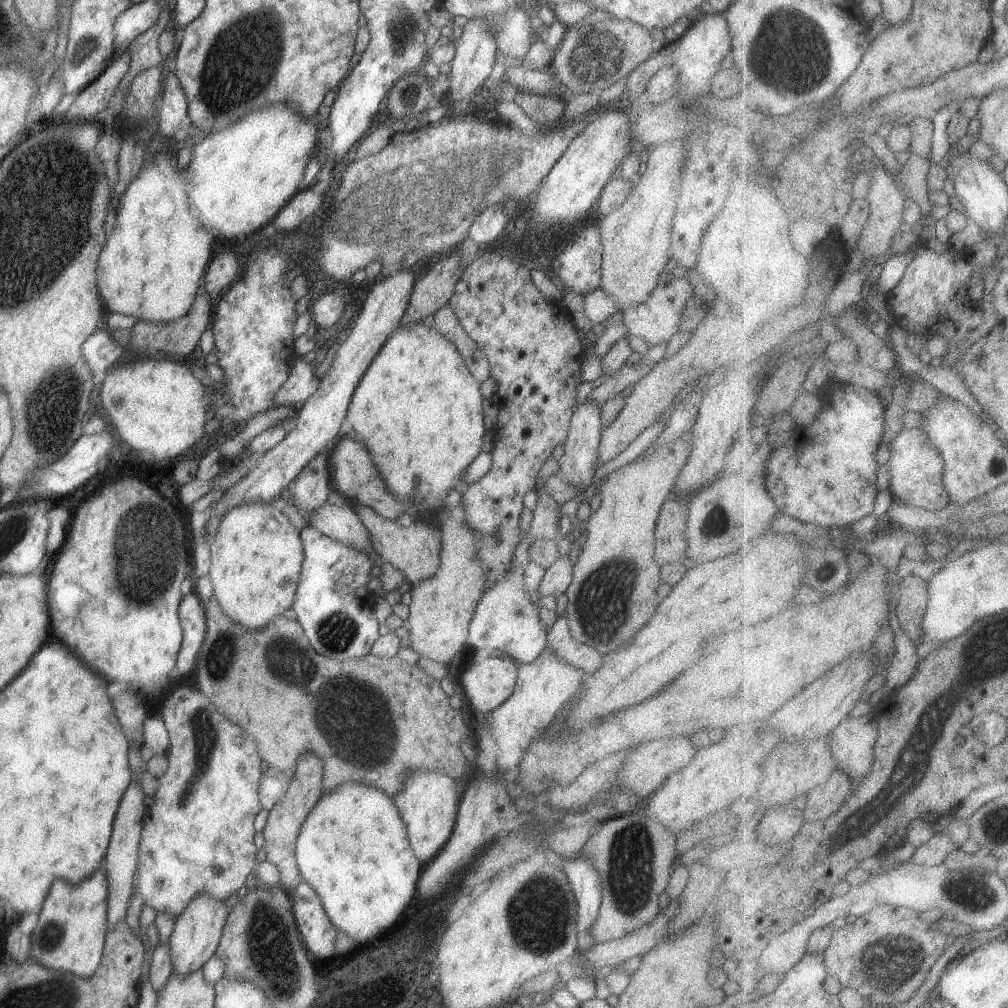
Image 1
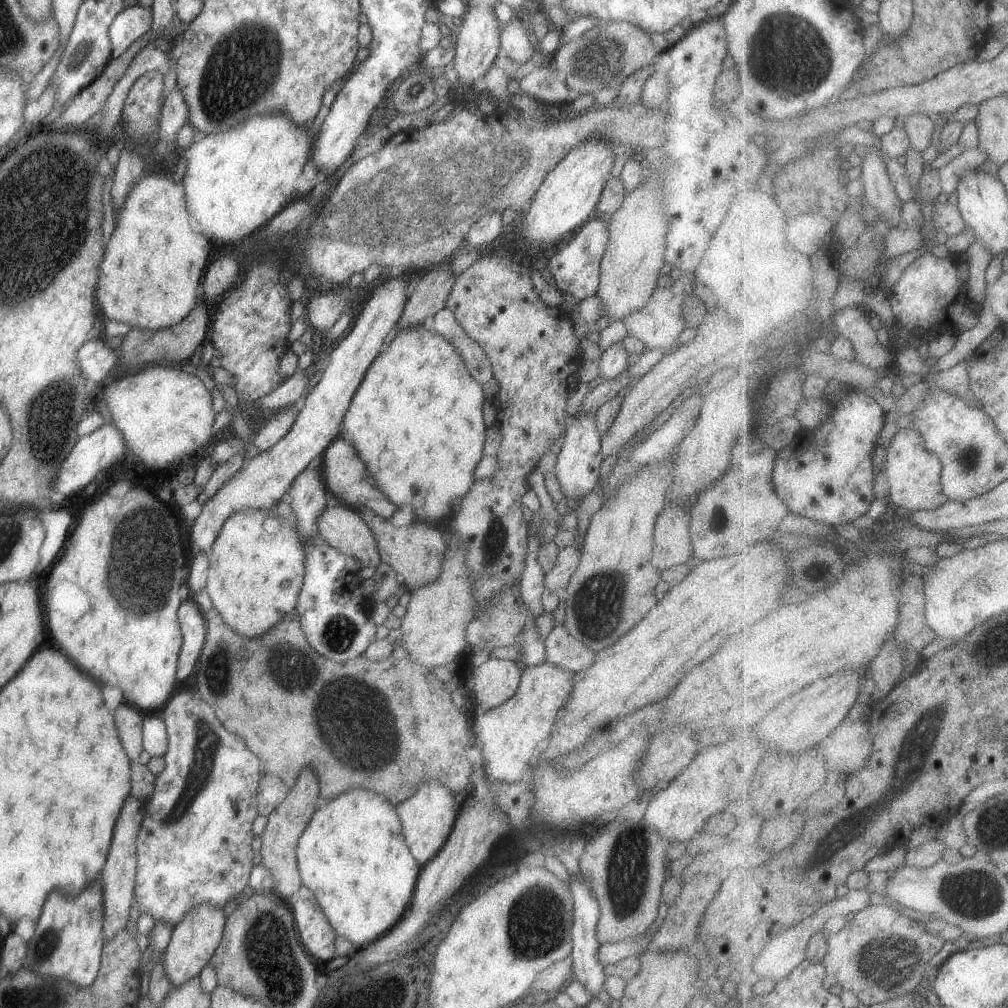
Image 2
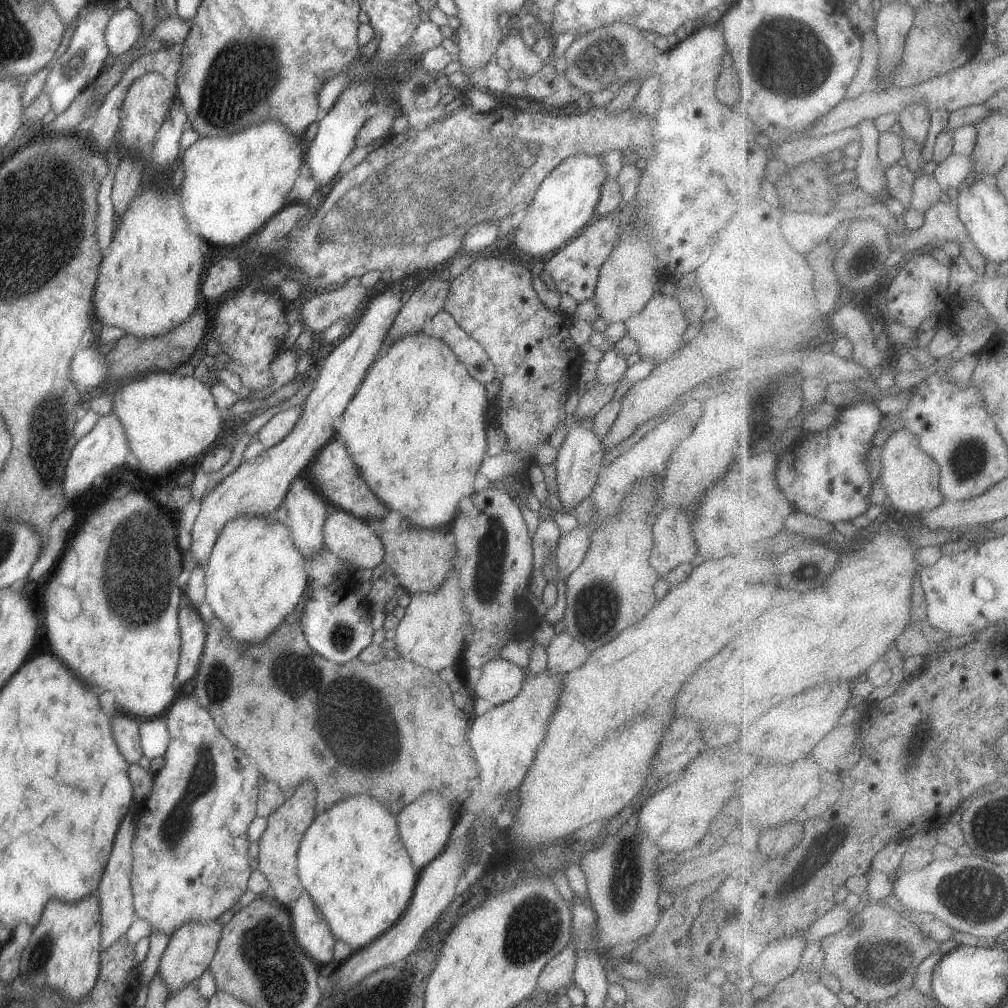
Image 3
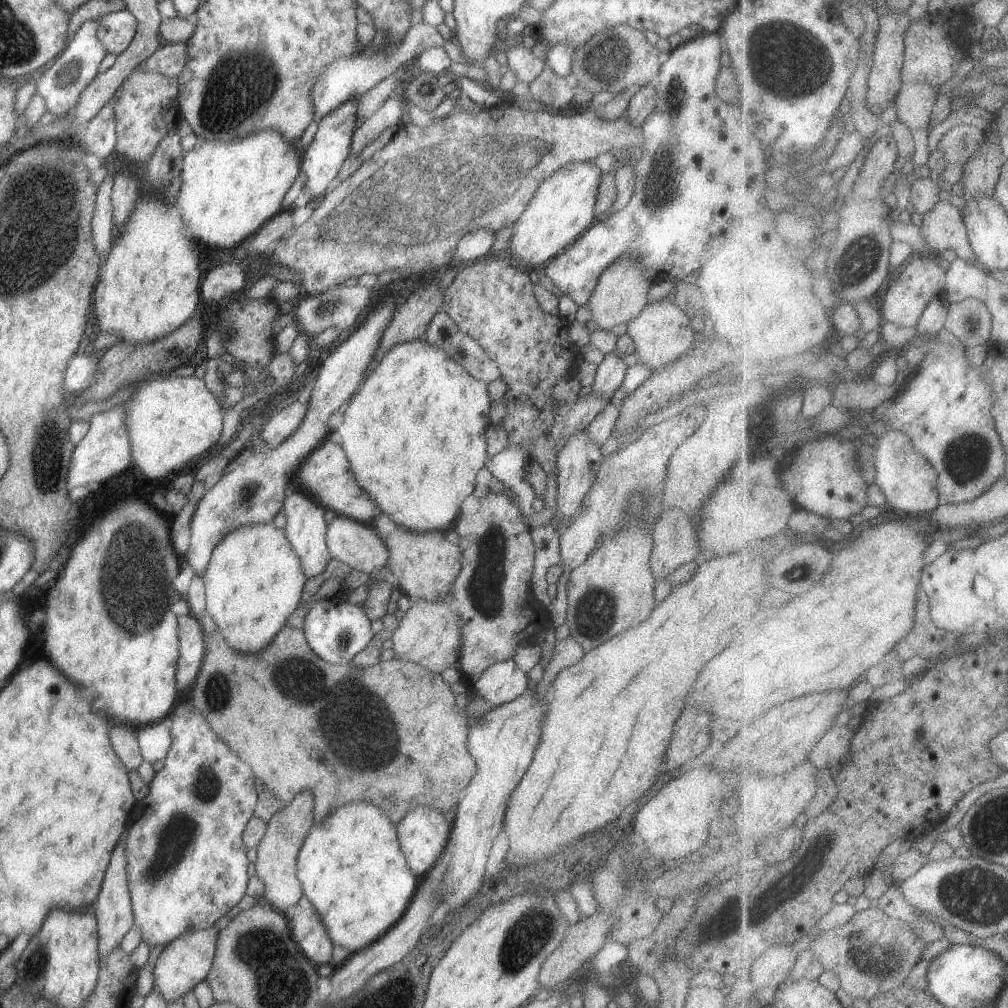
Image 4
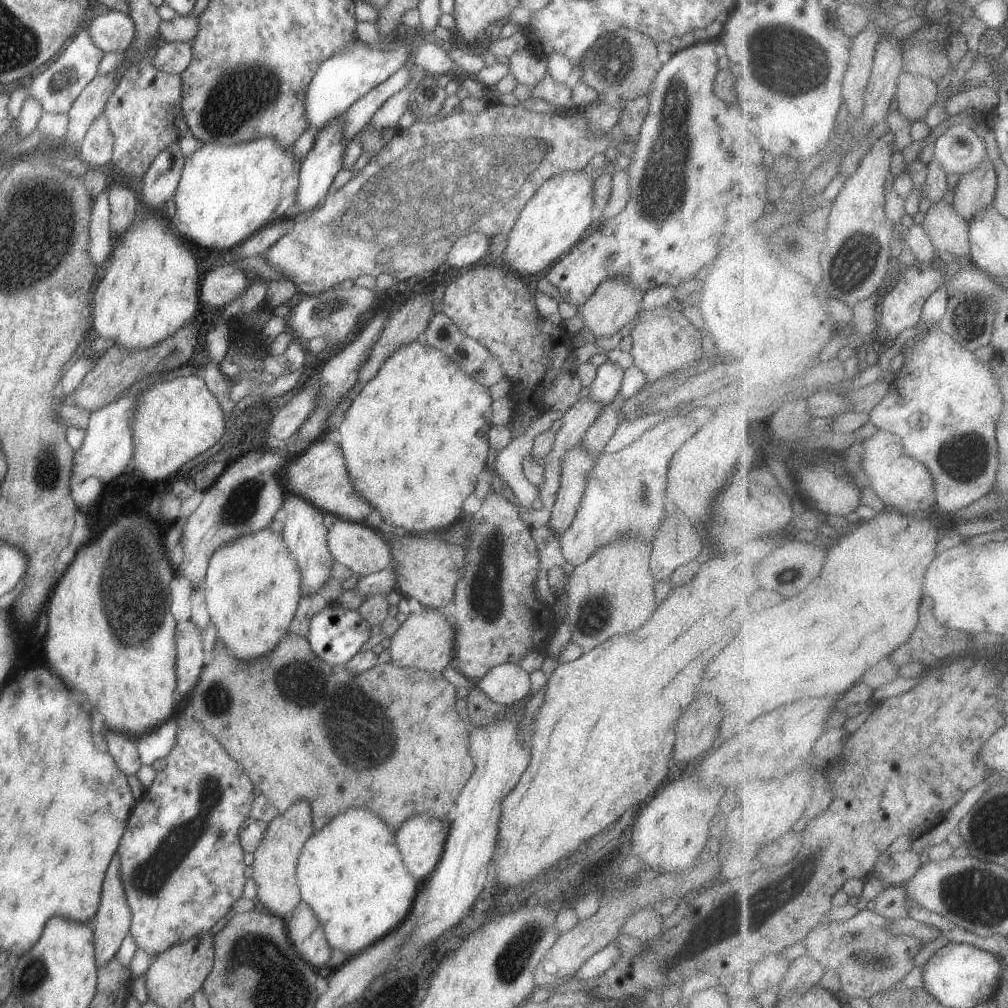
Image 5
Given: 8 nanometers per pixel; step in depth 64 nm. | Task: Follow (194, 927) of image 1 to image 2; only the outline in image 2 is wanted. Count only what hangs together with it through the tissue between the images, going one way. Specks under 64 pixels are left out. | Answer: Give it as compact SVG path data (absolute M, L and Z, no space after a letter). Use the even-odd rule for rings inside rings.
M200 904L184 914L184 918L173 927L171 939L164 951L164 968L173 986L180 986L191 978L199 976L220 944L225 927L223 908L212 908L210 904Z

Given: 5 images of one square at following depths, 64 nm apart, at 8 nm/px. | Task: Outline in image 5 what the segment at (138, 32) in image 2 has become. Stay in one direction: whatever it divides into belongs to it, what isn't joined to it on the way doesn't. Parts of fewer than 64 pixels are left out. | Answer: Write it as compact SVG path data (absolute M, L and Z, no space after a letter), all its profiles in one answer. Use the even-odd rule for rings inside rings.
M113 10L87 24L92 42L104 53L124 52L134 40L134 20L126 13Z

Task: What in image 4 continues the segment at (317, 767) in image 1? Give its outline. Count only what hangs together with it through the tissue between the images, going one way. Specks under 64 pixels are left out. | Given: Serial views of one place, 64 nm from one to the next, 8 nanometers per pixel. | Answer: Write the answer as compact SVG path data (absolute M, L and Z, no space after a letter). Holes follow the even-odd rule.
M306 790L296 794L286 806L267 820L266 832L256 847L257 857L254 863L256 876L264 883L261 900L284 914L296 906L303 896L302 886L297 877L297 856L306 836L310 834L315 824L313 810L314 794L312 792Z

